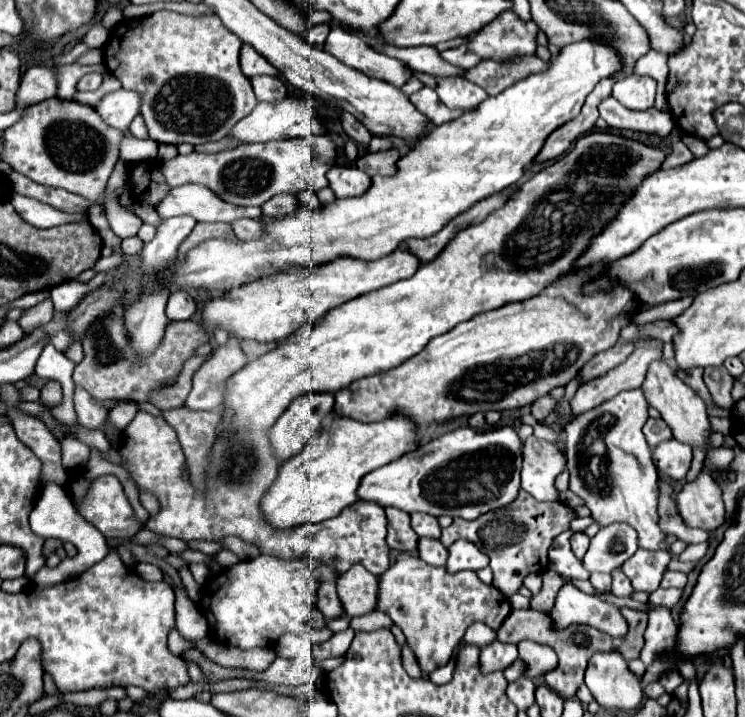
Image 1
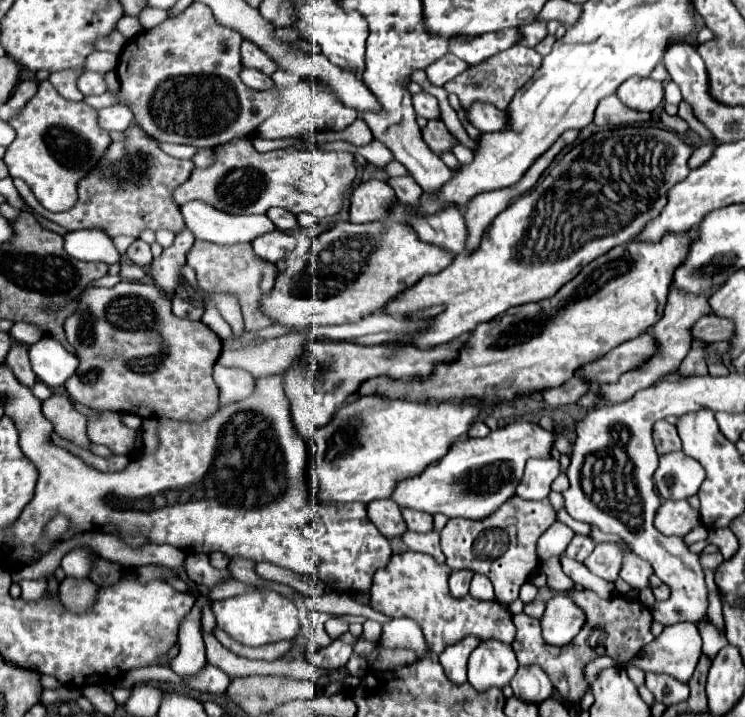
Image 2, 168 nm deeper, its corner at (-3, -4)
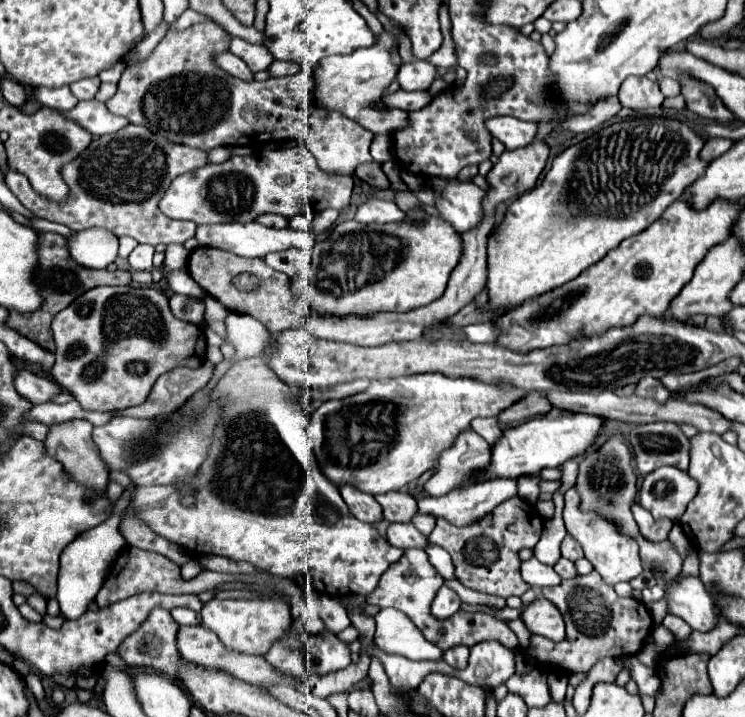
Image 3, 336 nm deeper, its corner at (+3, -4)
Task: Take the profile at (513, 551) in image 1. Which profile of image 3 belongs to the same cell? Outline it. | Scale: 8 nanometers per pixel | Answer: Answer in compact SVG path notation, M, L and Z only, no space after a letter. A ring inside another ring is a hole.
M511 498L509 502L501 502L501 506L497 506L493 512L467 526L455 526L449 520L439 518L435 530L429 534L429 542L445 548L451 554L455 576L465 588L509 598L521 596L529 590L519 574L519 550L533 548L541 532L543 520L537 510L523 498Z

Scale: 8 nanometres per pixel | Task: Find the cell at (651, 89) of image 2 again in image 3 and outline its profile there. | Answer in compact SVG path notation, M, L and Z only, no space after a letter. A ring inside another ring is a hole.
M629 76L619 88L619 102L631 110L647 110L661 106L663 94L657 82L651 82L645 76Z

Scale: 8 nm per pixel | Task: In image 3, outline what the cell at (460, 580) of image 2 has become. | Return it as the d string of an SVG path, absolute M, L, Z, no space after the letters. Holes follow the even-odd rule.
M441 586L435 600L433 600L433 614L437 618L449 618L461 608L461 604L463 602L455 590L451 590L449 586Z

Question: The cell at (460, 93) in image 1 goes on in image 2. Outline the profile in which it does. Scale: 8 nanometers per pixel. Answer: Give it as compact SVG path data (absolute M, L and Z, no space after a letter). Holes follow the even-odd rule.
M475 102L471 104L471 108L467 110L467 118L469 122L479 128L481 132L495 132L495 130L505 130L509 126L507 122L507 112L497 110L491 104L485 102Z

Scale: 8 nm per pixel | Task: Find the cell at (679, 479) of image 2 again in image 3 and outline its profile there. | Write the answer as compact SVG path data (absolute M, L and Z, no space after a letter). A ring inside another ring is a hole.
M663 466L645 476L639 492L639 502L655 518L671 518L677 522L687 504L697 496L699 484L685 470Z

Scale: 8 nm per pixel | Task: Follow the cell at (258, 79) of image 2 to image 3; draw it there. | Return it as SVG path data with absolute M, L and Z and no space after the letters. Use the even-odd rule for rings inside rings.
M231 52L219 54L219 56L217 56L217 64L219 64L219 68L223 68L227 74L231 74L231 76L235 76L235 78L239 78L239 80L247 80L247 82L253 80L253 72L249 70L249 66L247 66L241 58L233 56Z

